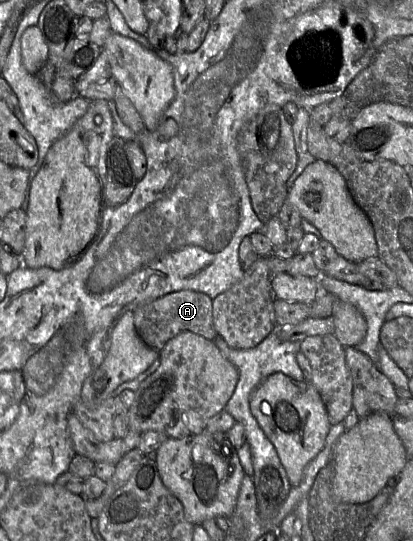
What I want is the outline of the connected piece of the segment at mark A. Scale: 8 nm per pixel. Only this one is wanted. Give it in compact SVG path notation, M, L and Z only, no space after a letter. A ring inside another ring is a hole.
M172 292L139 306L133 313L137 334L147 346L159 352L169 340L183 332L192 332L209 340L217 336L212 317L212 299L202 292Z

